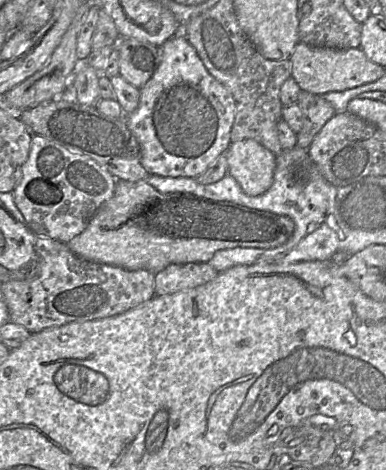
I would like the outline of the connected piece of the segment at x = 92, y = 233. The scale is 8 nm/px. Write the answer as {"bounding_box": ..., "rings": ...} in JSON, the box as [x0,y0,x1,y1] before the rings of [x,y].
{"bounding_box":[66,179,294,274],"rings":[[[116,179],[113,196],[97,209],[84,231],[66,245],[74,254],[89,261],[156,274],[170,264],[209,262],[215,252],[222,249],[274,248],[285,243],[294,229],[293,220],[284,215],[188,193],[161,193],[145,180],[130,182]]]}

